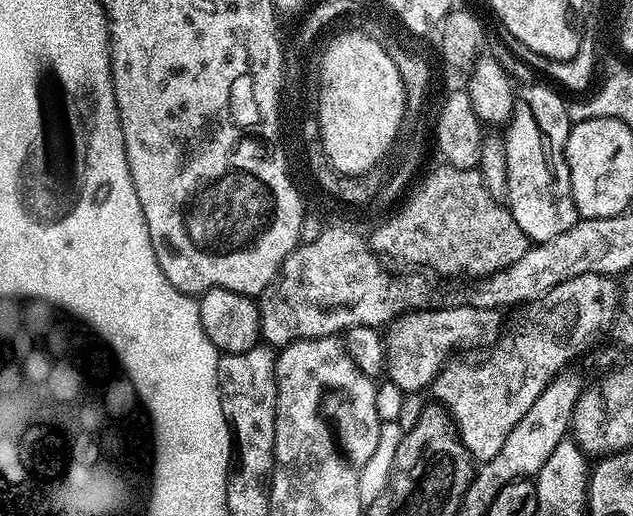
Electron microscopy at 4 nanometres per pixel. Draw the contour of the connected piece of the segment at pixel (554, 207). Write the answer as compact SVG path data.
M528 84L524 89L521 87L517 91L516 106L504 136L508 166L505 175L506 195L508 194L506 207L514 222L518 222L518 230L522 230L522 234L526 234L533 245L550 242L552 238L574 226L578 219L574 194L570 186L570 170L564 153L570 127L568 104L559 96L561 93L555 87L544 84Z

